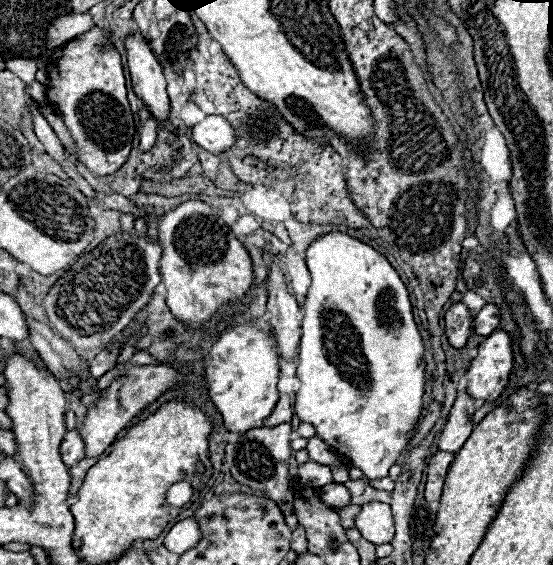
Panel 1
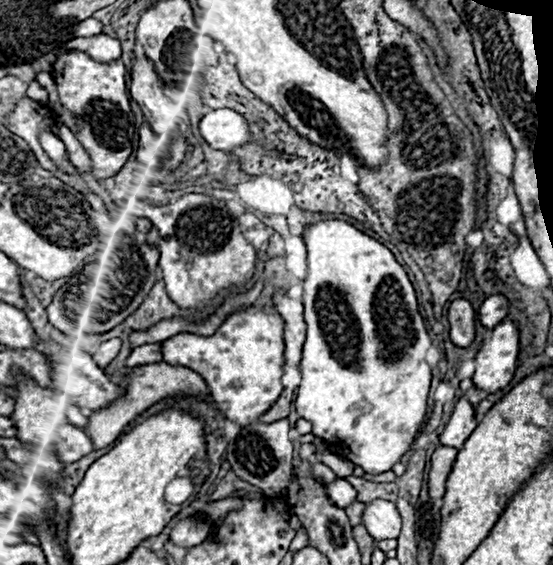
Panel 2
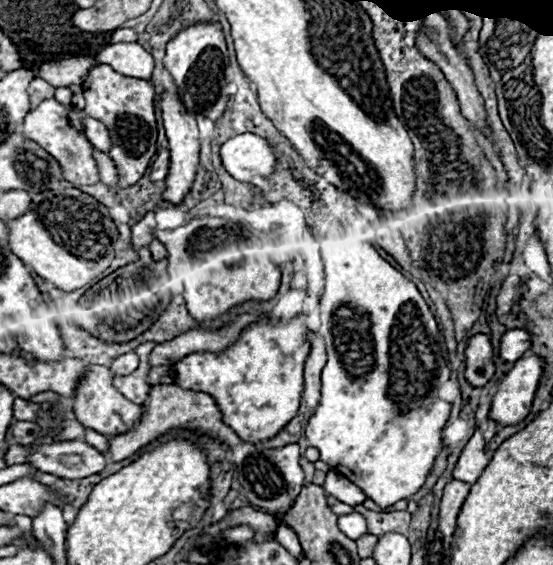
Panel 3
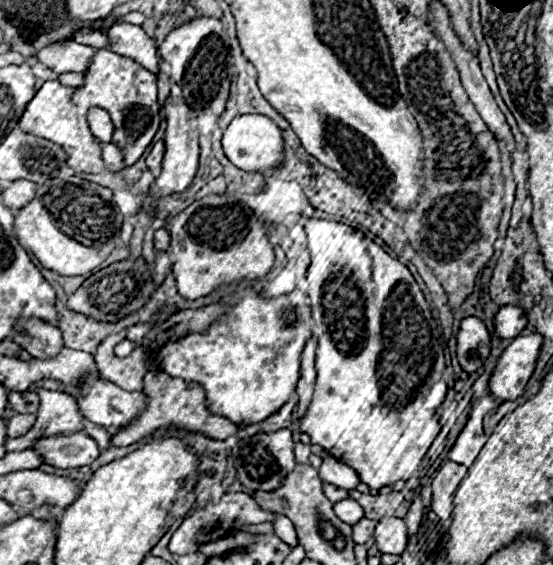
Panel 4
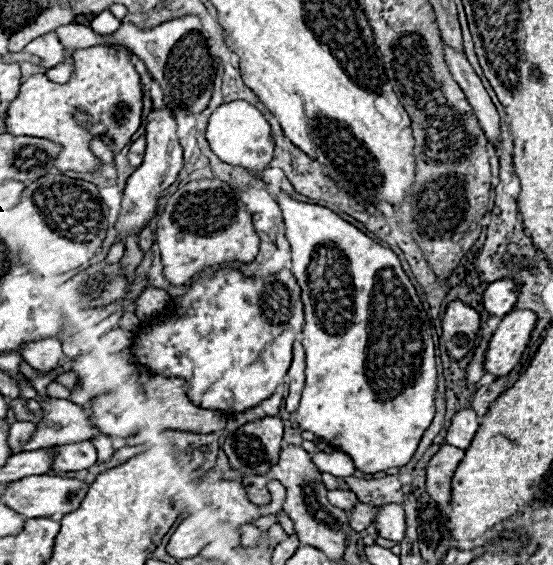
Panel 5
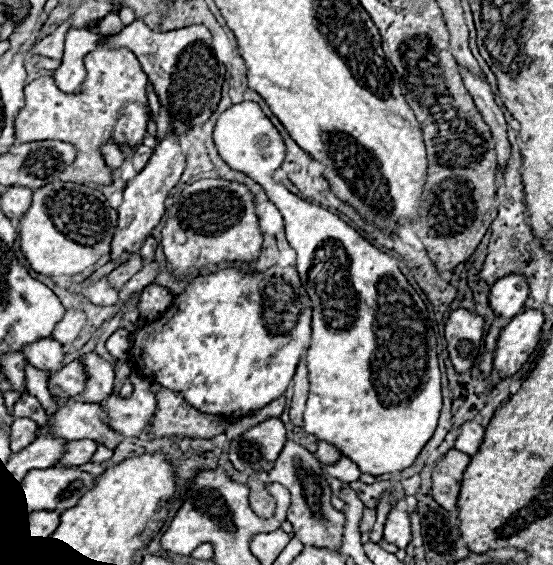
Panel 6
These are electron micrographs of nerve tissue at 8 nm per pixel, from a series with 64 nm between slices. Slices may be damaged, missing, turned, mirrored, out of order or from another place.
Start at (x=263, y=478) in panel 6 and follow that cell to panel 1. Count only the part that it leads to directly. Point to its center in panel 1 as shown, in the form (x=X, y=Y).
(x=327, y=538)

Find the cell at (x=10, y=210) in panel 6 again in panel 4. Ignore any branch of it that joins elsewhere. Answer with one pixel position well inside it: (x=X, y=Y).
(x=17, y=193)

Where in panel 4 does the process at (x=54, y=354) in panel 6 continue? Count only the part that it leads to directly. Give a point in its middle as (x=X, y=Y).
(x=41, y=340)

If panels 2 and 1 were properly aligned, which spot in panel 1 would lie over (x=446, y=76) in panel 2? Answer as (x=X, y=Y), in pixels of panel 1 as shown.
(x=445, y=80)

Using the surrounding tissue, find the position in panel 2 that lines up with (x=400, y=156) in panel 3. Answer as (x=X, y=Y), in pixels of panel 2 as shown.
(x=383, y=121)

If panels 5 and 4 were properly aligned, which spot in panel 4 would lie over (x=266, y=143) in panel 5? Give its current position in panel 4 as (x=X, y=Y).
(x=285, y=154)

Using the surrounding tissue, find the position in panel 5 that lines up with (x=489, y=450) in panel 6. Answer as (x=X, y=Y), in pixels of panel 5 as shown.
(x=486, y=446)

